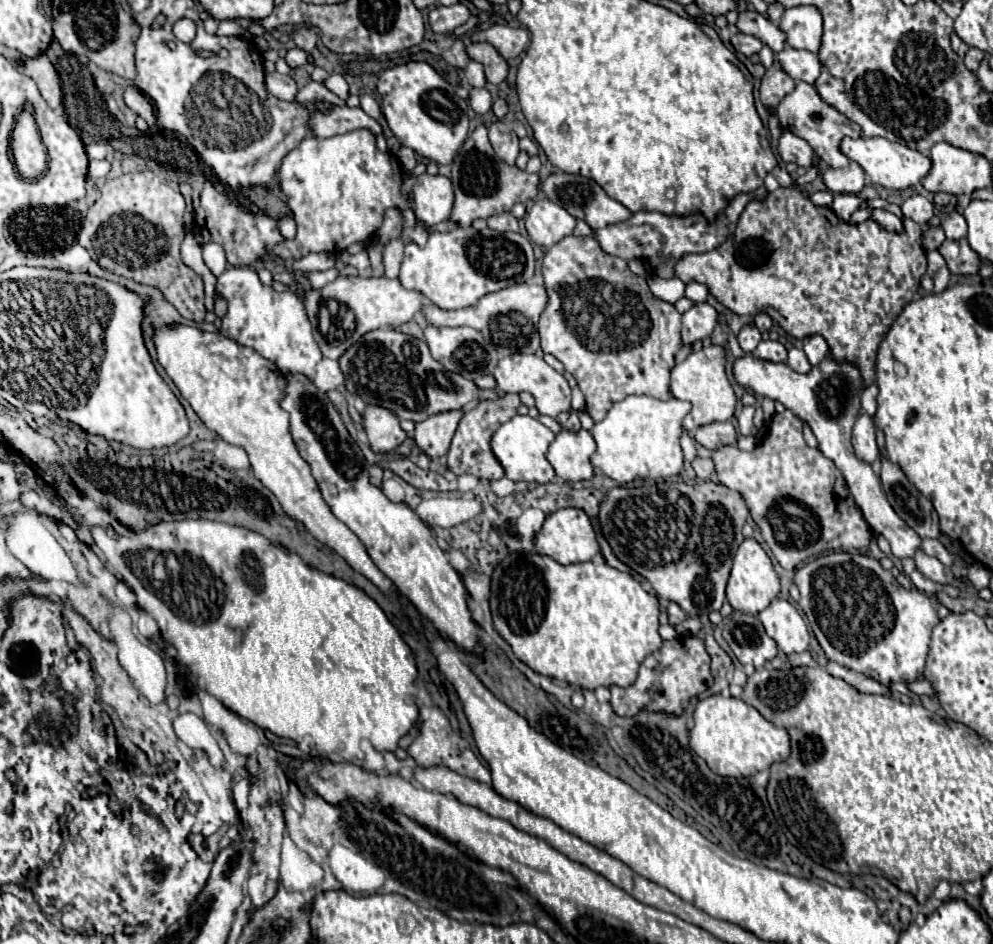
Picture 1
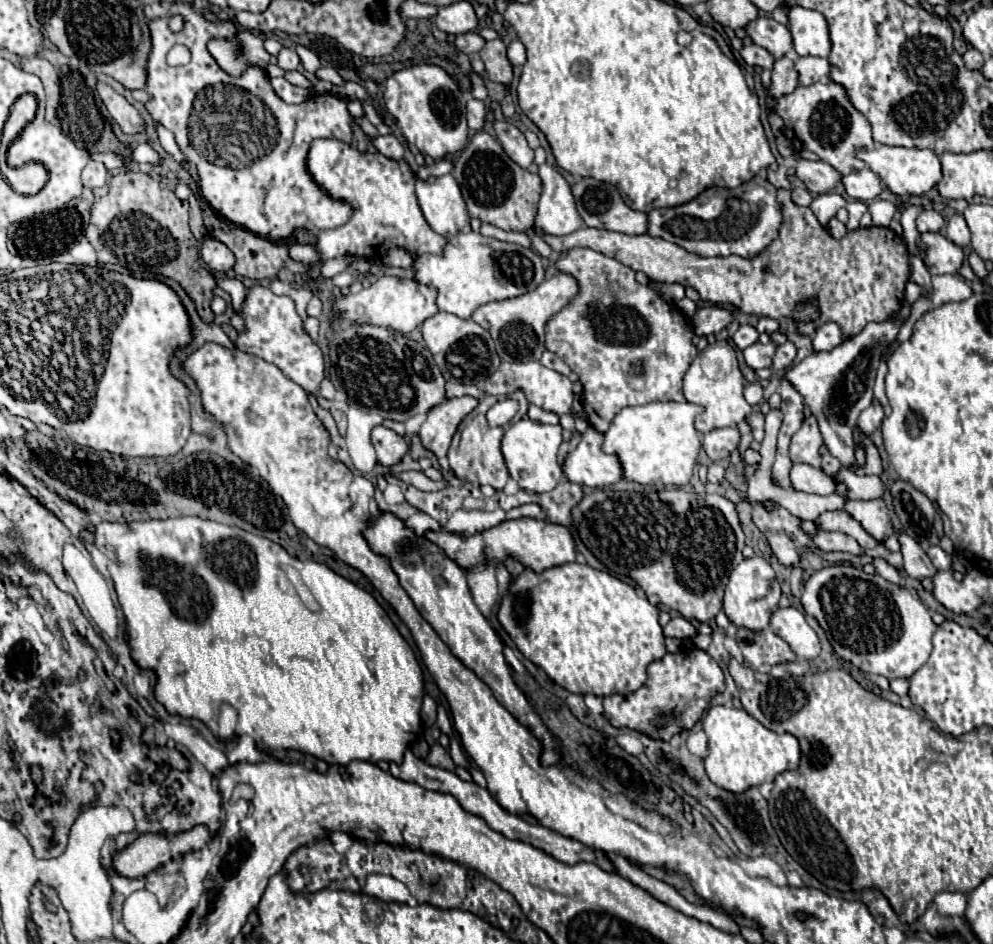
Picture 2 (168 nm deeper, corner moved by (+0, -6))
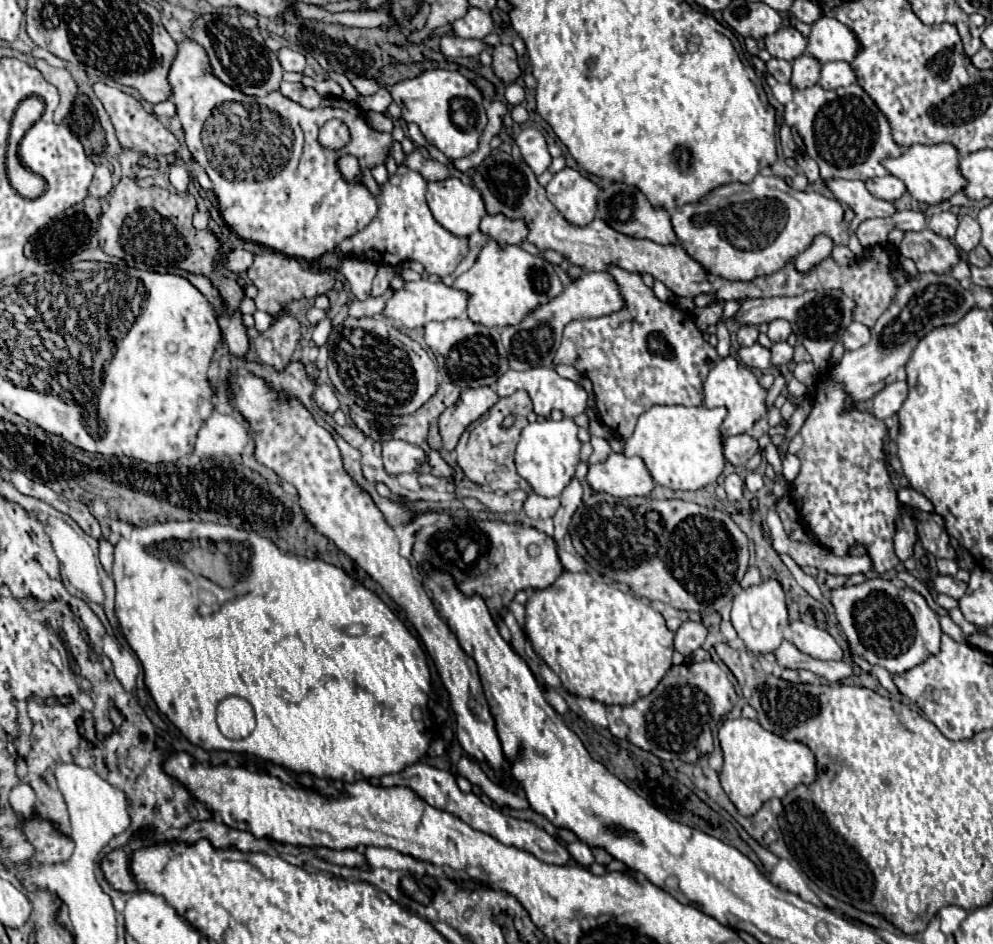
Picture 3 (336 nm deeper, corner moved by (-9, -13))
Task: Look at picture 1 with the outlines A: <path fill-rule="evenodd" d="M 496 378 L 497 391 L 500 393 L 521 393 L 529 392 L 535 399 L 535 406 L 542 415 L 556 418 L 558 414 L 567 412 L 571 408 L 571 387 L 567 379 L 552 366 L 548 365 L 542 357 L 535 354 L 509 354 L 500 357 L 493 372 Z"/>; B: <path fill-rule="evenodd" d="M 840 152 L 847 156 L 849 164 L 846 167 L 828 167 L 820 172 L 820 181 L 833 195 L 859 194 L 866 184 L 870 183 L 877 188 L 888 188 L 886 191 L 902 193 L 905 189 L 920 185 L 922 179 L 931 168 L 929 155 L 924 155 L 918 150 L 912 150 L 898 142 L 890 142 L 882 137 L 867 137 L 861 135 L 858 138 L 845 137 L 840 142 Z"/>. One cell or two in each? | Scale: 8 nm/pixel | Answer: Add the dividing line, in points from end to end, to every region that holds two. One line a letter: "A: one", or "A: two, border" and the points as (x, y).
A: one
B: two, border (850, 162), (853, 160), (859, 166), (868, 182)

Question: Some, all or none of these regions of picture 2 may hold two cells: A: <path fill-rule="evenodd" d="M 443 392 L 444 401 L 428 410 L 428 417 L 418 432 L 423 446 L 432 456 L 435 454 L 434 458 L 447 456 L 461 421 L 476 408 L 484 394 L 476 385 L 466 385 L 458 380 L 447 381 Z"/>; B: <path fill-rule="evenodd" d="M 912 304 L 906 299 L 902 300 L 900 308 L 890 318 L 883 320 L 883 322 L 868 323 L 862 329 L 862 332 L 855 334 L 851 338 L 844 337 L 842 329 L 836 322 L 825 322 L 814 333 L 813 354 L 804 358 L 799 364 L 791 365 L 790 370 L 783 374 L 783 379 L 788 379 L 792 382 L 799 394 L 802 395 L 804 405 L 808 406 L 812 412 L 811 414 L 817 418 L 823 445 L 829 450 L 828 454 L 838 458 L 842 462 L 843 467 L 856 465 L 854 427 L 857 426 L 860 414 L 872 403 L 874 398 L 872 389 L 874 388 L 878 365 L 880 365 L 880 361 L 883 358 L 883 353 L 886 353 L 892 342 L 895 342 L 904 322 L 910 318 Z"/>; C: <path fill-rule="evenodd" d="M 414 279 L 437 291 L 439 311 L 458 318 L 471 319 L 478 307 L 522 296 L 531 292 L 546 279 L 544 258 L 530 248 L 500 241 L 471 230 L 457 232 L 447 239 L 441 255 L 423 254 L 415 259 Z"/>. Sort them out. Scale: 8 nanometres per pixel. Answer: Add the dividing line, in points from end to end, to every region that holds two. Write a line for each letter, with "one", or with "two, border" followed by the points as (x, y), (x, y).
A: two, border (478, 398), (466, 394), (445, 399)
B: two, border (845, 338), (836, 347), (814, 351)
C: one

